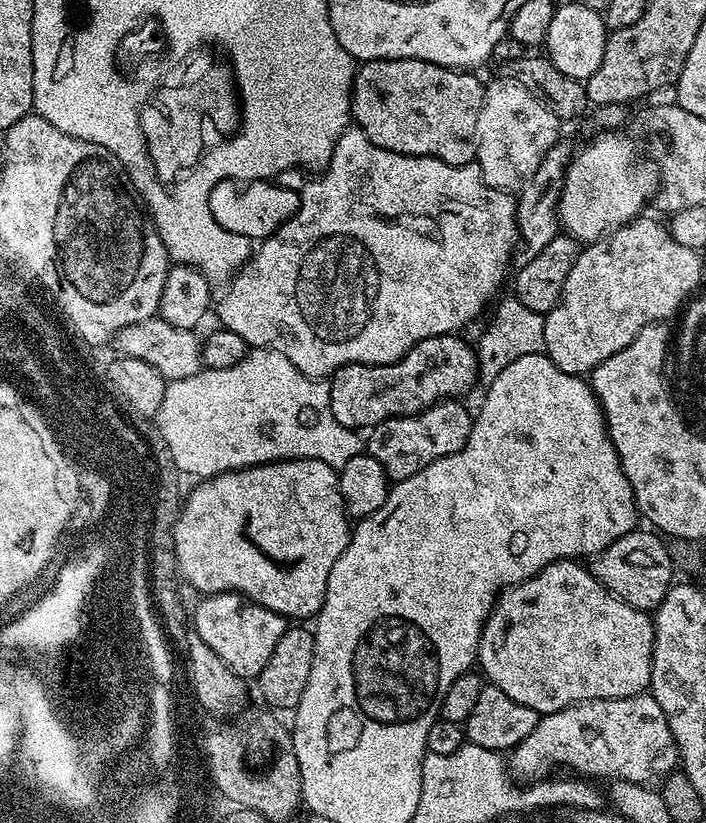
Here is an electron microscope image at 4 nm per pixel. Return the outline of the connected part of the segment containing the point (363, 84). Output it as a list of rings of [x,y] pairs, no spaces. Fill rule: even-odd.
[[[366,60],[352,79],[351,119],[382,150],[470,164],[476,159],[476,127],[484,90],[485,85],[468,70],[443,68],[425,60]]]

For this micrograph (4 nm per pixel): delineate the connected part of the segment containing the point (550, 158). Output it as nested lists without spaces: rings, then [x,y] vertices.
[[[558,142],[542,158],[542,166],[534,170],[534,174],[519,189],[516,196],[516,235],[523,250],[517,251],[514,256],[515,263],[522,265],[529,256],[538,254],[547,244],[554,242],[558,234],[558,217],[560,215],[560,191],[564,185],[564,175],[568,169],[568,161],[574,155],[573,145]]]

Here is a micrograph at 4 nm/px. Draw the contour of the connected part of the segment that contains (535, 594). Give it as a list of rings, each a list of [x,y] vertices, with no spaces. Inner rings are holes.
[[[556,560],[535,576],[504,589],[496,598],[480,635],[478,668],[491,687],[541,714],[557,712],[583,700],[641,695],[652,682],[653,617],[613,596],[583,563]]]

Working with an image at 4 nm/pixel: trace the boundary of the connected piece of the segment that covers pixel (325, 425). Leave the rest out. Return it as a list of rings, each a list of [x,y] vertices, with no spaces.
[[[252,348],[248,355],[242,358],[242,362],[238,362],[238,366],[230,366],[230,370],[201,370],[190,378],[171,381],[164,389],[160,417],[161,433],[168,437],[170,451],[176,452],[176,459],[180,460],[180,465],[190,470],[199,470],[205,478],[220,476],[223,472],[234,472],[238,468],[253,468],[255,464],[271,464],[273,460],[317,460],[326,462],[326,466],[338,470],[346,466],[350,458],[361,455],[366,448],[365,437],[359,431],[344,428],[334,418],[334,410],[330,406],[329,381],[302,374],[296,369],[294,362],[290,362],[290,358],[275,352],[273,348]]]

